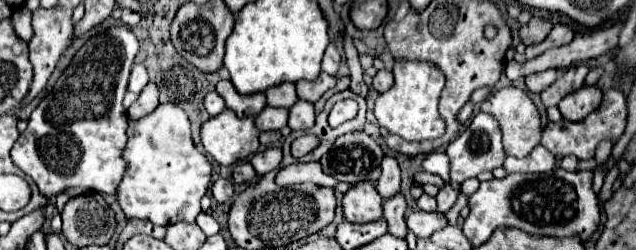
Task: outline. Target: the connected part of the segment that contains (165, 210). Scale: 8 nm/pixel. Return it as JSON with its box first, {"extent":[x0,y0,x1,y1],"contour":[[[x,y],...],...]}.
{"extent":[119,103,211,225],"contour":[[[163,103],[153,113],[143,119],[129,119],[127,127],[127,145],[123,149],[123,159],[127,163],[127,171],[119,185],[119,205],[127,219],[147,219],[155,225],[171,225],[179,221],[195,221],[201,213],[201,199],[211,185],[211,163],[203,153],[197,151],[191,137],[191,123],[187,113],[175,103]]]}

